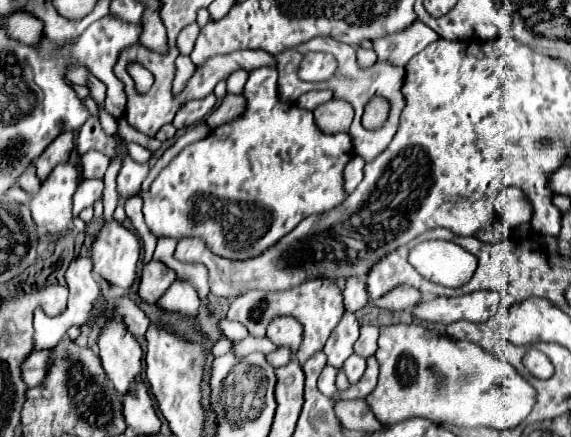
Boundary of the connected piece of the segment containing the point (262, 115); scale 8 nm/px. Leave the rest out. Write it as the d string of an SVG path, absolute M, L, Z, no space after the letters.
M264 66L252 70L244 88L248 100L246 112L238 120L214 128L204 140L186 146L152 182L150 190L138 192L146 206L146 224L154 236L170 236L178 240L184 238L184 234L192 234L204 238L214 254L244 260L276 244L306 216L328 212L346 198L342 190L342 172L348 158L354 154L352 140L346 132L324 134L316 126L312 112L282 102L278 98L276 80L276 68Z

